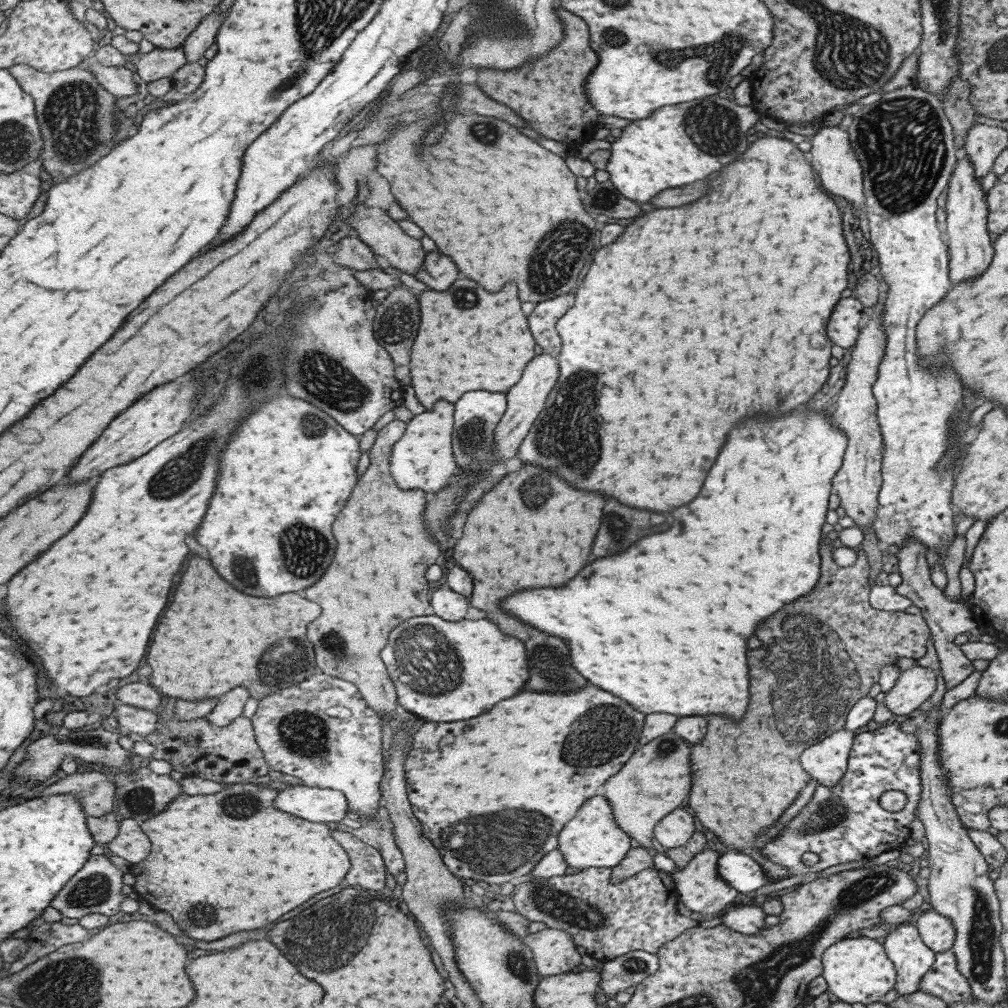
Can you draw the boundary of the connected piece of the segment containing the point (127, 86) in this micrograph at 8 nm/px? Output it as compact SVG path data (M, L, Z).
M89 62L89 70L95 74L98 82L104 88L115 95L116 98L125 98L137 95L137 84L135 84L135 73L127 70L124 66L107 67L97 62Z

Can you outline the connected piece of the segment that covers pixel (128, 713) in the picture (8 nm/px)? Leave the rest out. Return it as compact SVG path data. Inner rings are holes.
M123 702L117 704L116 712L123 731L135 732L144 737L156 731L160 719L157 711L128 705Z

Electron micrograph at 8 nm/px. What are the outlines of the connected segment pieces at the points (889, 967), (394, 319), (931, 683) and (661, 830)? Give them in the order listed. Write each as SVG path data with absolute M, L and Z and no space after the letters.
M861 935L856 938L844 938L828 946L821 955L822 973L827 991L839 1001L871 1004L883 999L887 991L893 988L896 972L893 963L887 958L882 944Z
M401 285L392 289L377 306L374 326L381 346L393 354L393 362L397 362L397 366L403 366L411 360L411 346L419 334L422 308L418 295Z
M913 665L903 670L897 682L884 692L882 703L895 716L903 716L913 712L915 708L924 707L935 690L936 675L932 667Z
M673 810L653 827L652 836L664 848L683 846L695 830L693 818L685 810Z

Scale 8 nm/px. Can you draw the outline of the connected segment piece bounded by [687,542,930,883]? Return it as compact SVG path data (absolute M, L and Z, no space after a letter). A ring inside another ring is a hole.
M821 542L818 550L820 572L816 586L789 606L783 606L777 614L771 614L763 626L755 630L755 636L761 641L755 636L747 640L747 649L759 648L749 650L749 656L745 656L749 662L749 704L743 718L733 722L725 716L721 718L721 714L709 716L703 740L691 748L693 784L687 806L707 830L729 846L729 850L742 852L761 865L770 883L787 878L788 868L771 862L762 854L755 836L779 818L811 779L800 765L801 751L844 727L848 710L856 700L867 697L871 685L878 683L879 670L884 664L895 663L901 656L913 660L925 656L925 642L930 638L930 630L920 615L877 611L869 605L869 565L863 554L858 553L850 566L841 567L831 559L831 546Z

